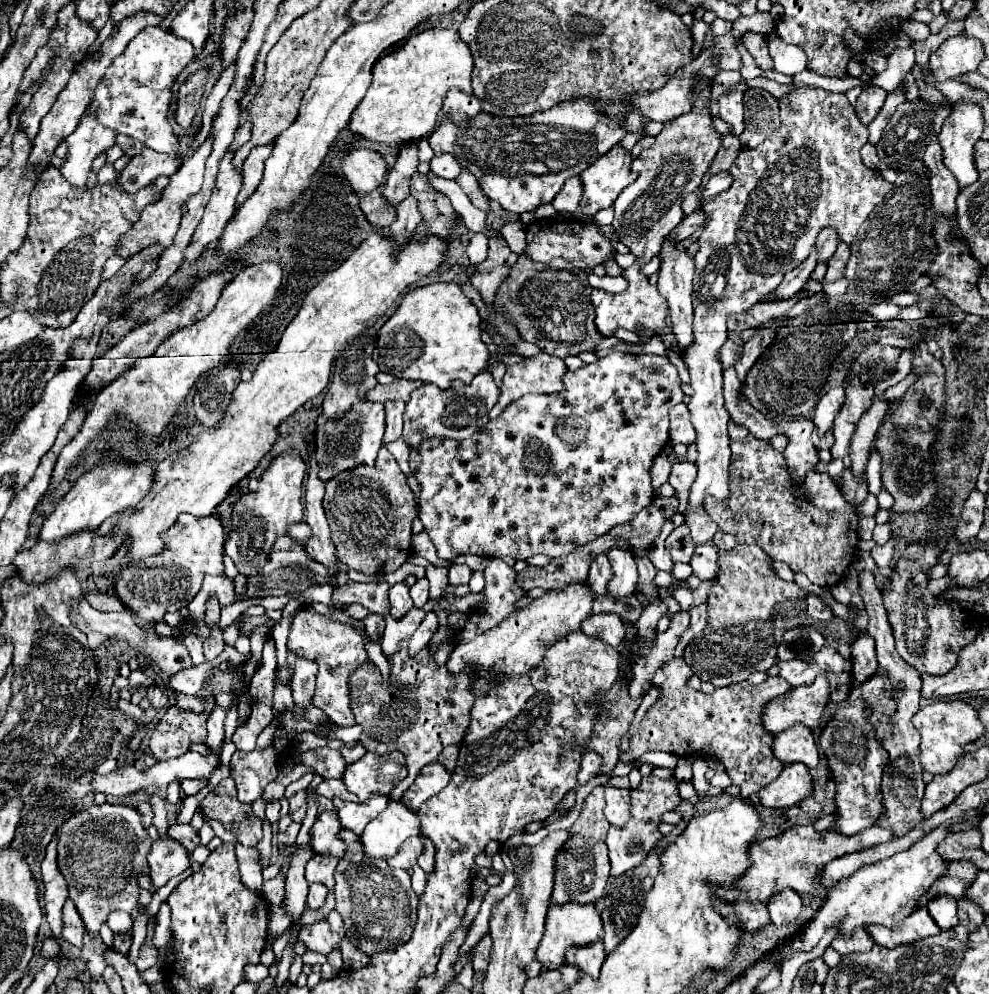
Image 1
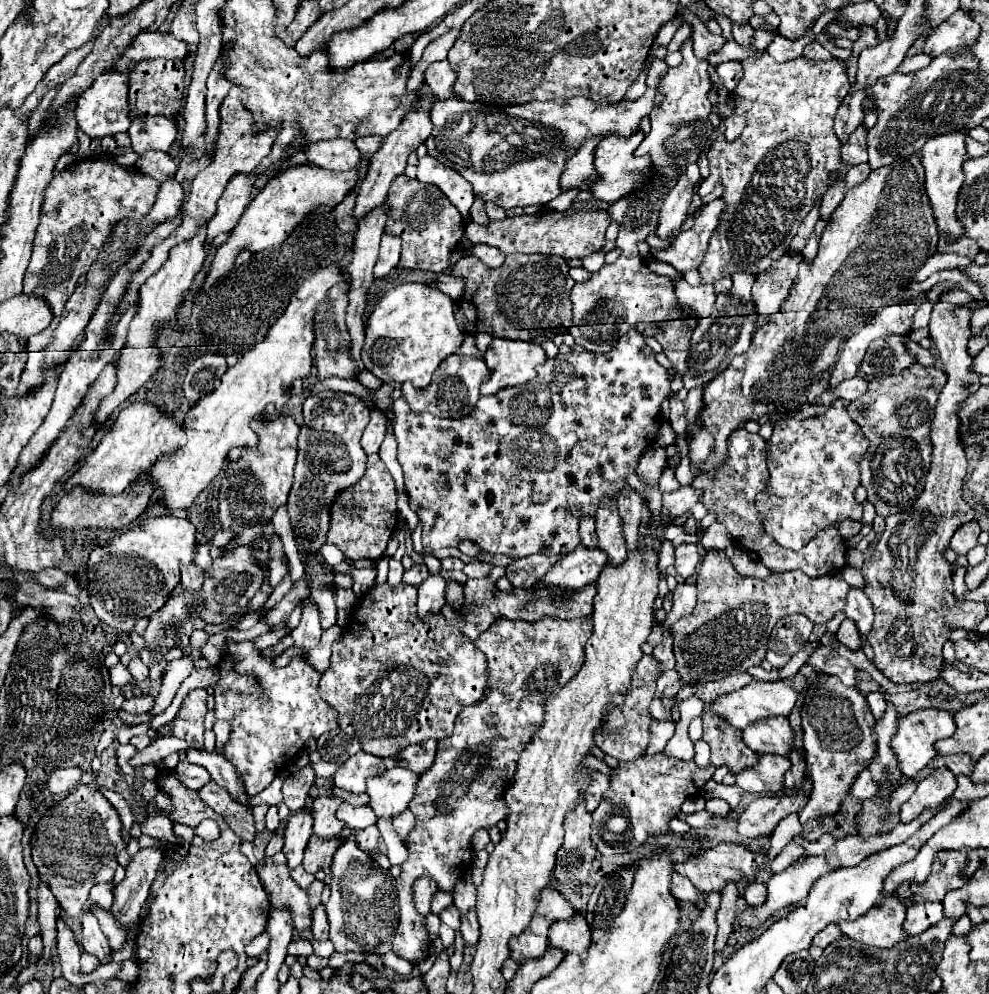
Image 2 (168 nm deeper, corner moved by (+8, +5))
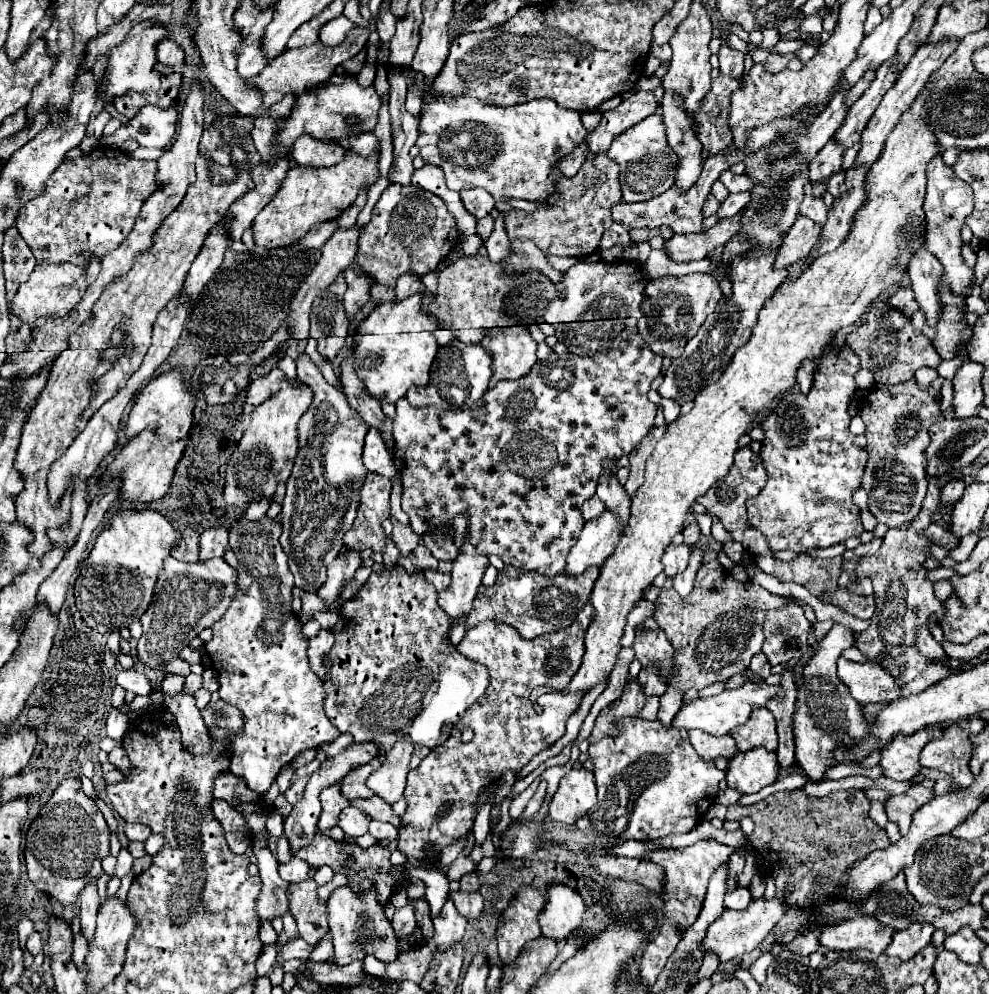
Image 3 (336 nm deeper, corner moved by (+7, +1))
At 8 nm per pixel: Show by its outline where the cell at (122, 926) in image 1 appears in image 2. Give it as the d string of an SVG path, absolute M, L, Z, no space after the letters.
M139 849L131 863L127 865L125 879L115 885L113 893L113 915L121 923L139 921L139 911L145 899L149 897L149 887L159 871L159 863L163 861L163 849Z

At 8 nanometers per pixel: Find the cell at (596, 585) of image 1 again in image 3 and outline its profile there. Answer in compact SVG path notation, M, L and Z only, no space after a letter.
M595 494L584 502L581 511L584 519L588 520L600 516L605 511L605 505Z

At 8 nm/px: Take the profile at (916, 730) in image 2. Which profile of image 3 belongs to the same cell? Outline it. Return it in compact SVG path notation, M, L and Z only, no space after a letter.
M926 727L910 737L898 735L890 743L890 747L880 753L878 765L882 767L882 775L890 777L894 781L910 781L920 771L918 755L920 755L922 747L928 741L938 739L940 735L942 735L942 731L936 727Z

